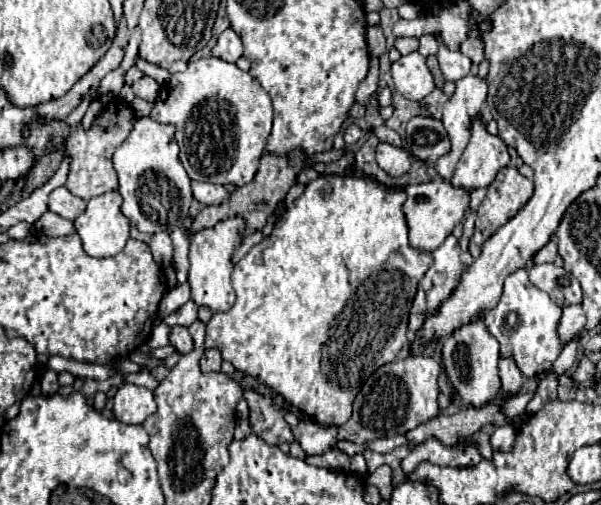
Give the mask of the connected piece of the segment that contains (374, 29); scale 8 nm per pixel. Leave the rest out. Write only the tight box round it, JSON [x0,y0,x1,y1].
[366,26,386,58]

